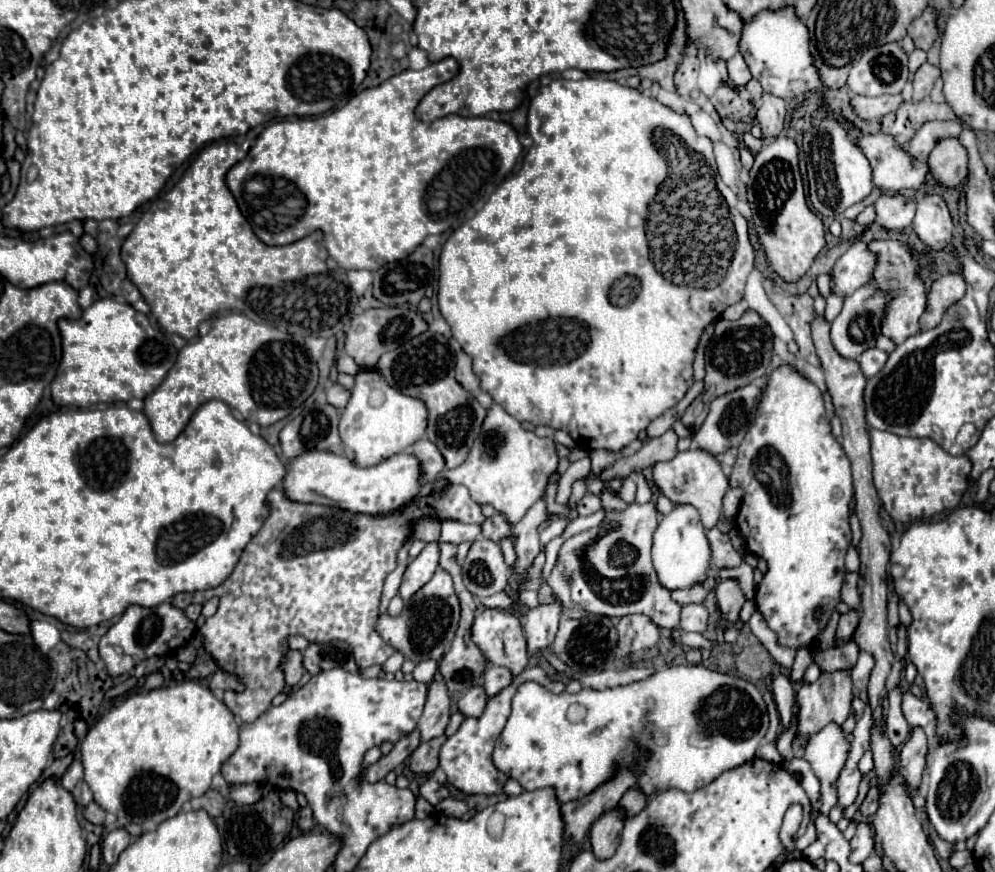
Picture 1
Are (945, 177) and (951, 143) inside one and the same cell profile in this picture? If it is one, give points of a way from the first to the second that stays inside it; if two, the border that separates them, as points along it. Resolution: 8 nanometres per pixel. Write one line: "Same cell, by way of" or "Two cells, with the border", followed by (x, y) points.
Same cell, by way of (951, 160)

